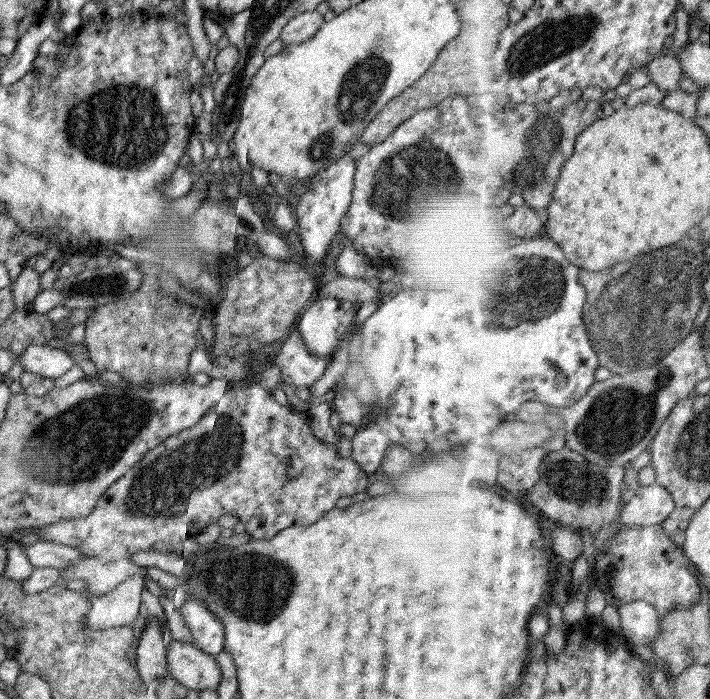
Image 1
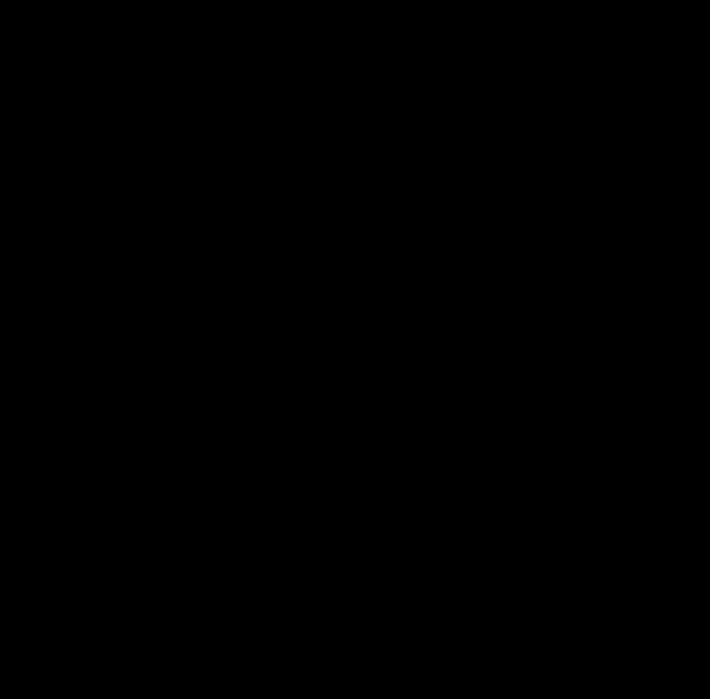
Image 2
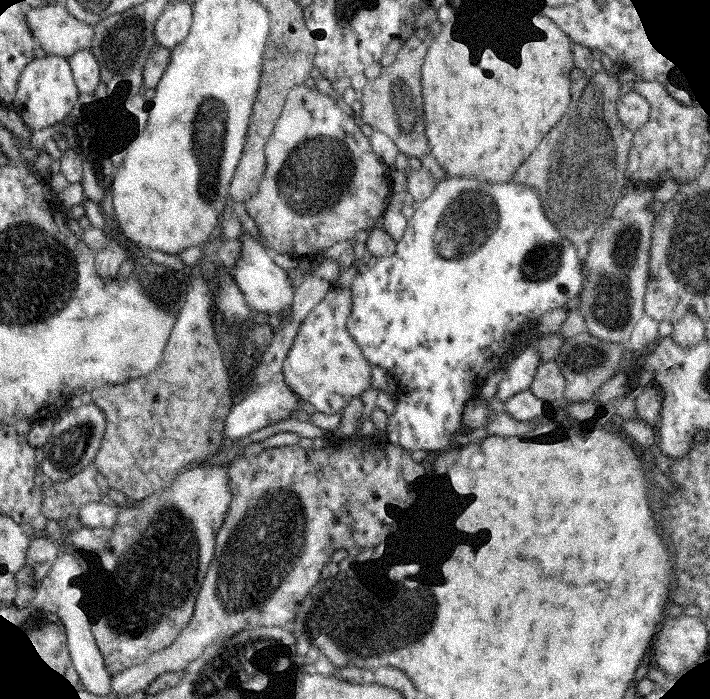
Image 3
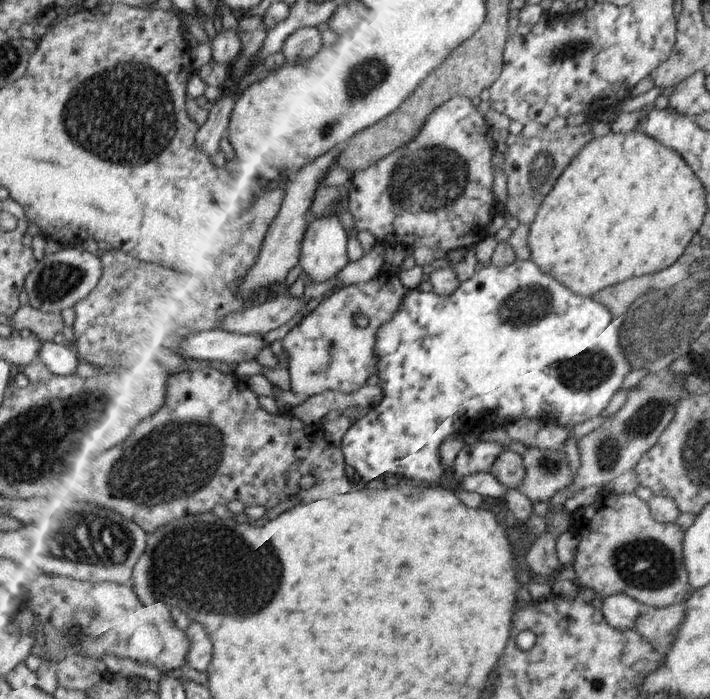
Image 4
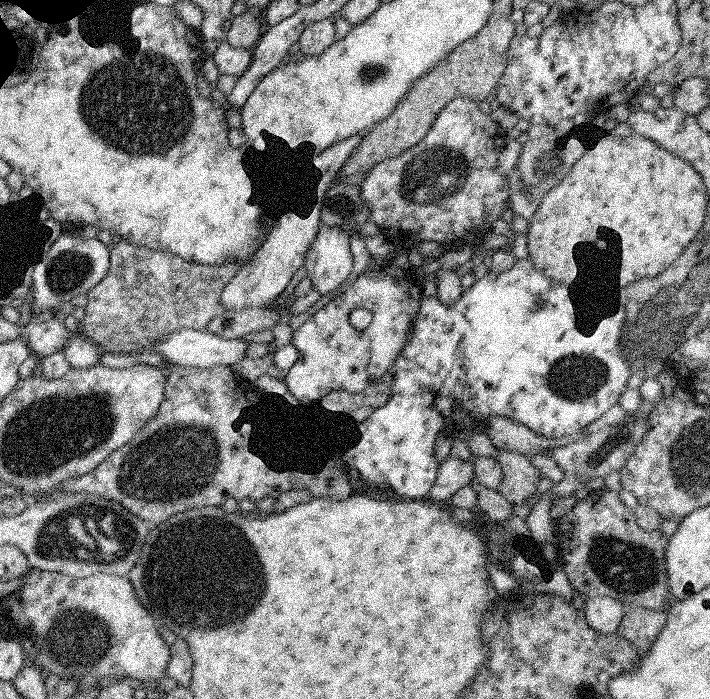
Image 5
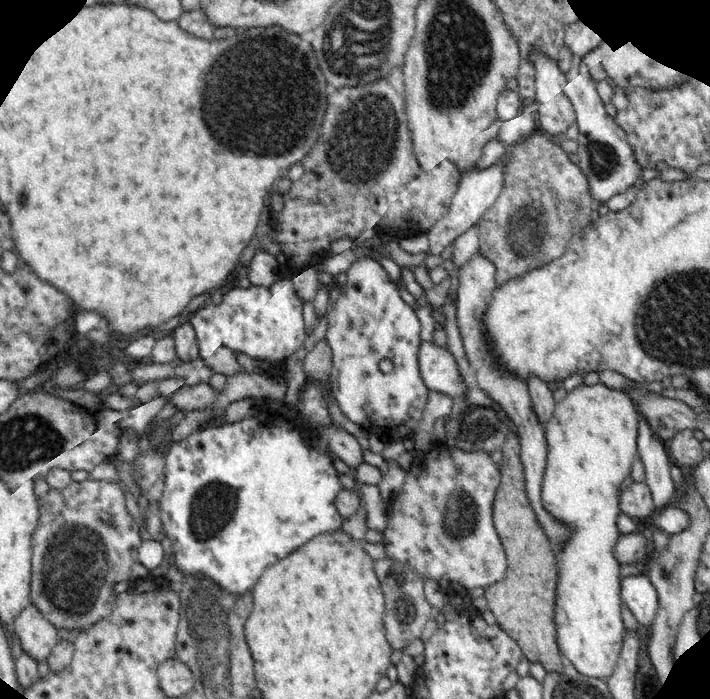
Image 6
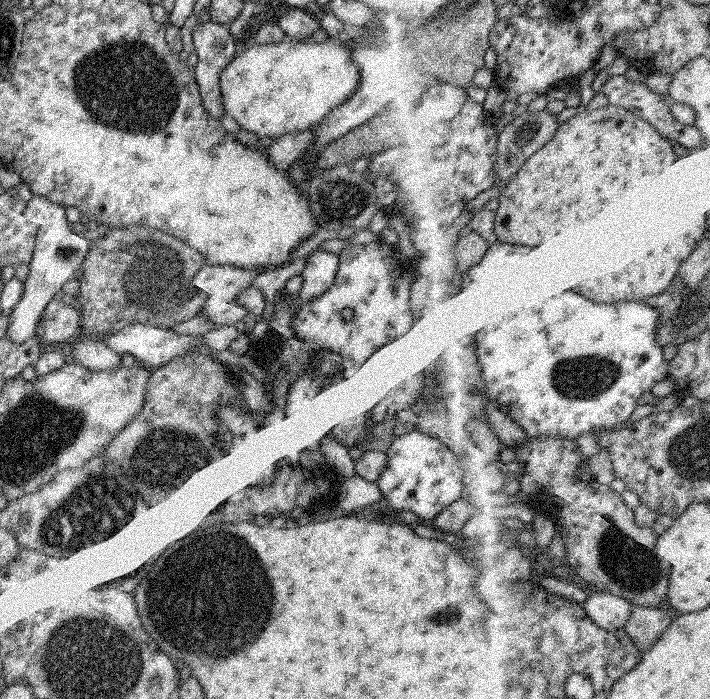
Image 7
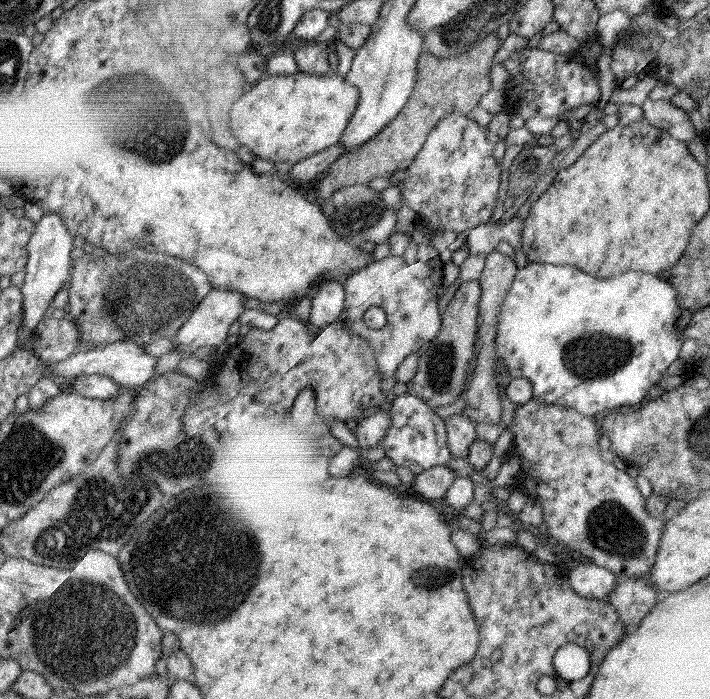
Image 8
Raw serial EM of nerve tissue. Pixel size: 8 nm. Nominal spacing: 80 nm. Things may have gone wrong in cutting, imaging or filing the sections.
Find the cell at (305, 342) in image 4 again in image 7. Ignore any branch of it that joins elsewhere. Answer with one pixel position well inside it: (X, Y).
(375, 280)

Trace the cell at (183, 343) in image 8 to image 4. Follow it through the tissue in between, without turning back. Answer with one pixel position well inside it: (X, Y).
(282, 249)

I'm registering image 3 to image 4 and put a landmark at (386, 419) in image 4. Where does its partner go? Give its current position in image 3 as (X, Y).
(416, 394)

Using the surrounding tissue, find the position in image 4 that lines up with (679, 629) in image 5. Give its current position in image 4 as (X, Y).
(691, 618)

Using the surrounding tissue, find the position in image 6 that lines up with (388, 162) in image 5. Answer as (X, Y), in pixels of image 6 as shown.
(496, 481)

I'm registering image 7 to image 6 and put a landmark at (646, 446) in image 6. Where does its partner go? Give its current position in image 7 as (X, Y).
(246, 41)

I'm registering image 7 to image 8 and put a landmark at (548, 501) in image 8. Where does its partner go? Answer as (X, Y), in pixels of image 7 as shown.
(554, 524)

